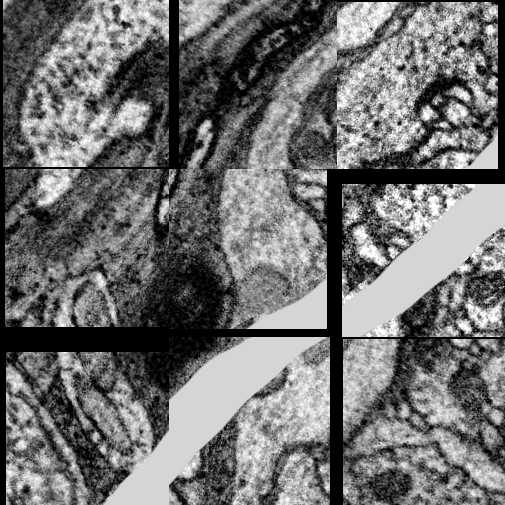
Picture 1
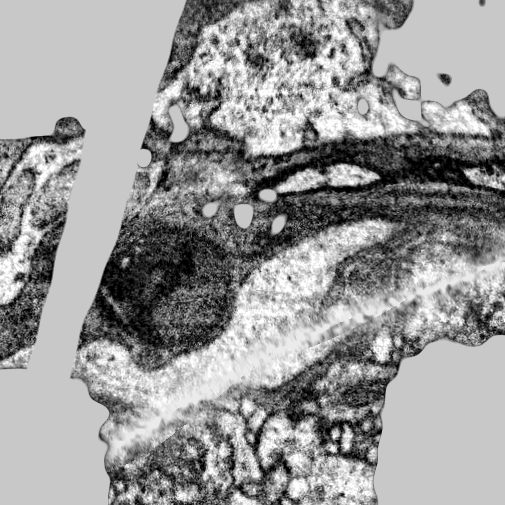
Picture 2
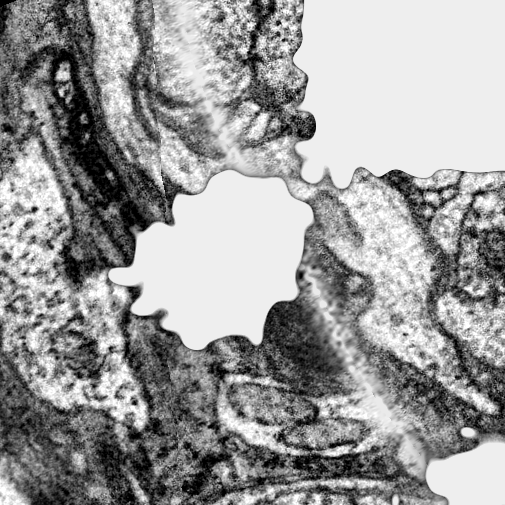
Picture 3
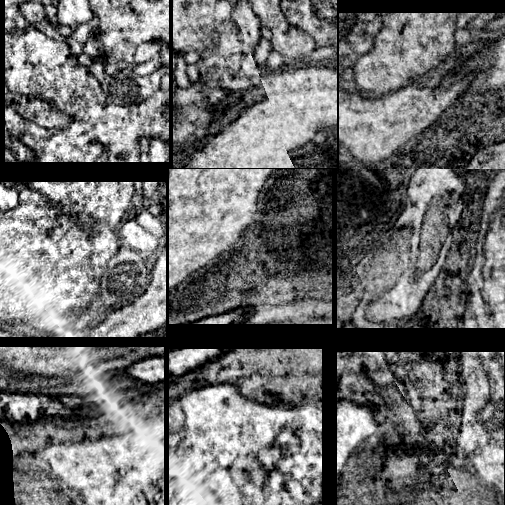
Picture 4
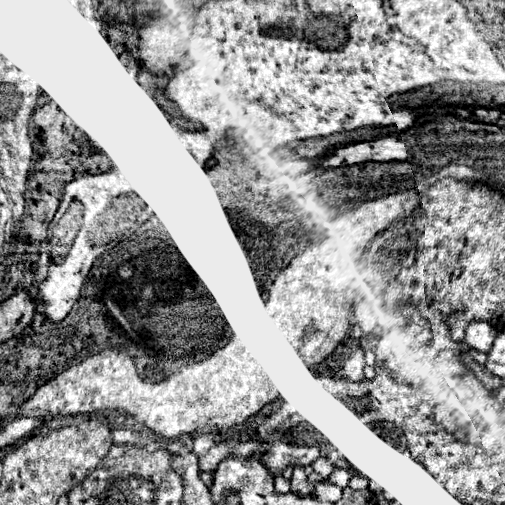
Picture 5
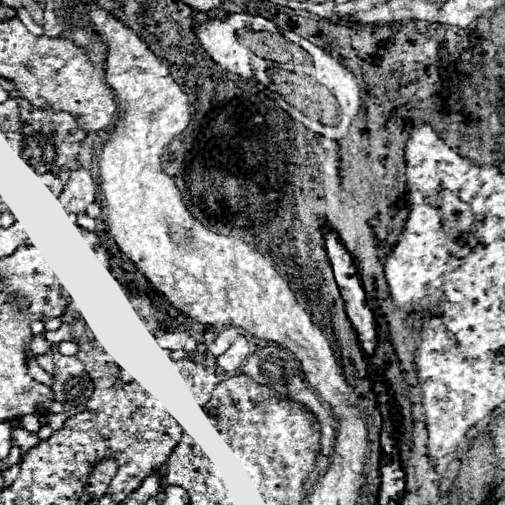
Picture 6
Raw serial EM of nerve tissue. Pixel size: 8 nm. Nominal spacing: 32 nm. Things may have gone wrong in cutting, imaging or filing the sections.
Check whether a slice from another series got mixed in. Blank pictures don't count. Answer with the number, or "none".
none

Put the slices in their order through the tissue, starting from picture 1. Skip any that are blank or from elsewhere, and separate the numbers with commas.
1, 3, 6, 4, 2, 5

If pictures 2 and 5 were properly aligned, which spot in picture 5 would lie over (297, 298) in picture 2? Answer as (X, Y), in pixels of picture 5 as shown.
(337, 285)

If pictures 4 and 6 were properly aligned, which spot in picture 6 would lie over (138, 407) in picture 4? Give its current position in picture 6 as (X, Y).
(403, 353)

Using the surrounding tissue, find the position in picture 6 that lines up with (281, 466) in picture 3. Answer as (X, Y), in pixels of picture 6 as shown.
(310, 29)

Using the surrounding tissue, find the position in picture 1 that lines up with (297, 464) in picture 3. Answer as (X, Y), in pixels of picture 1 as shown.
(59, 399)

